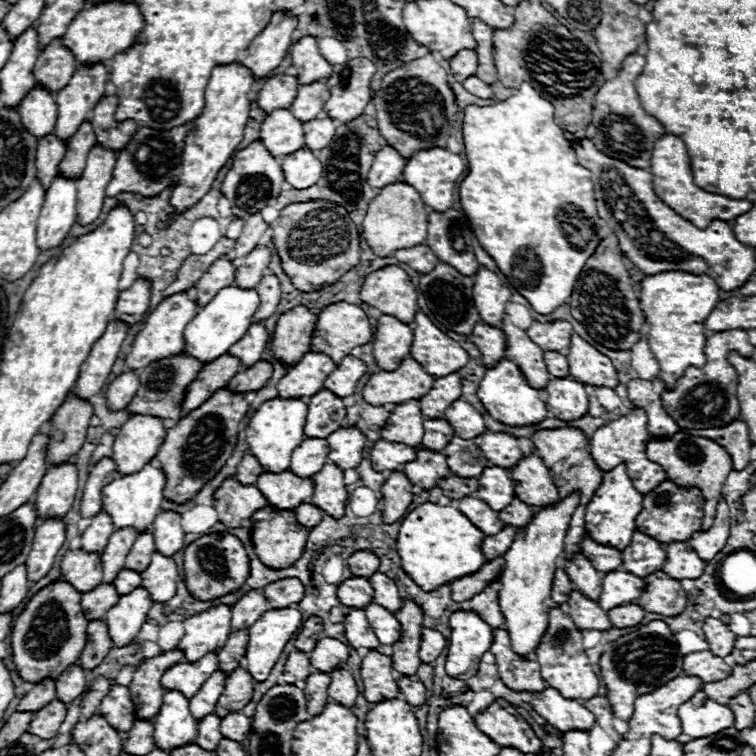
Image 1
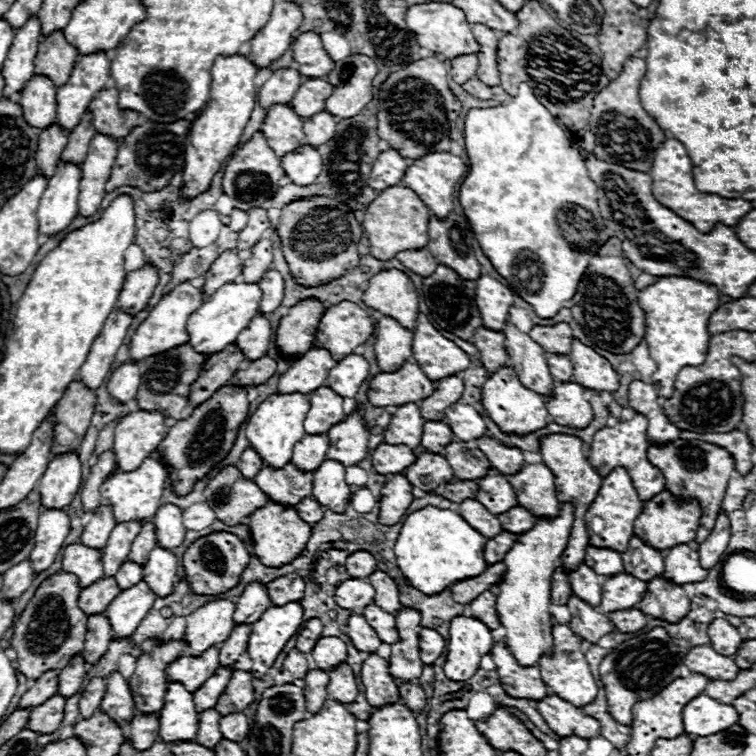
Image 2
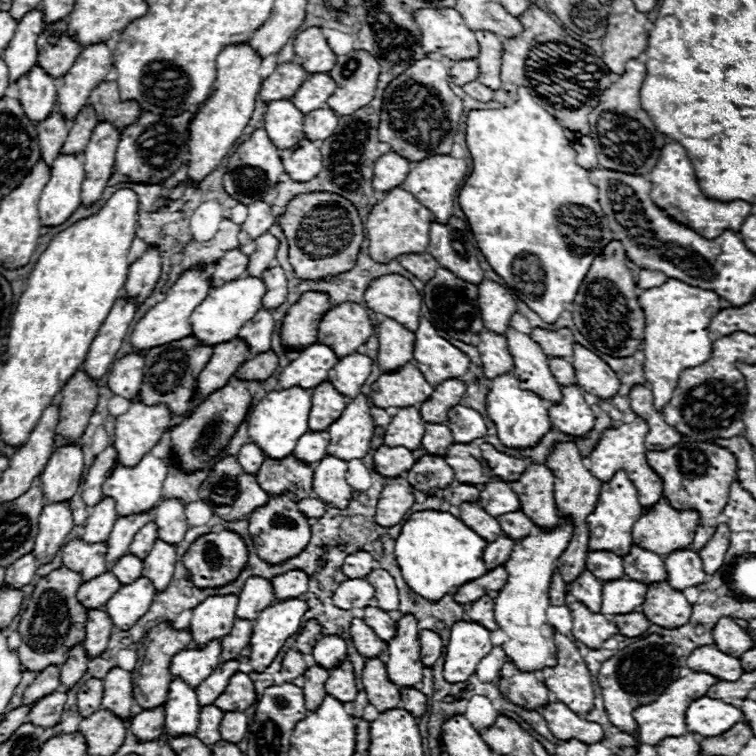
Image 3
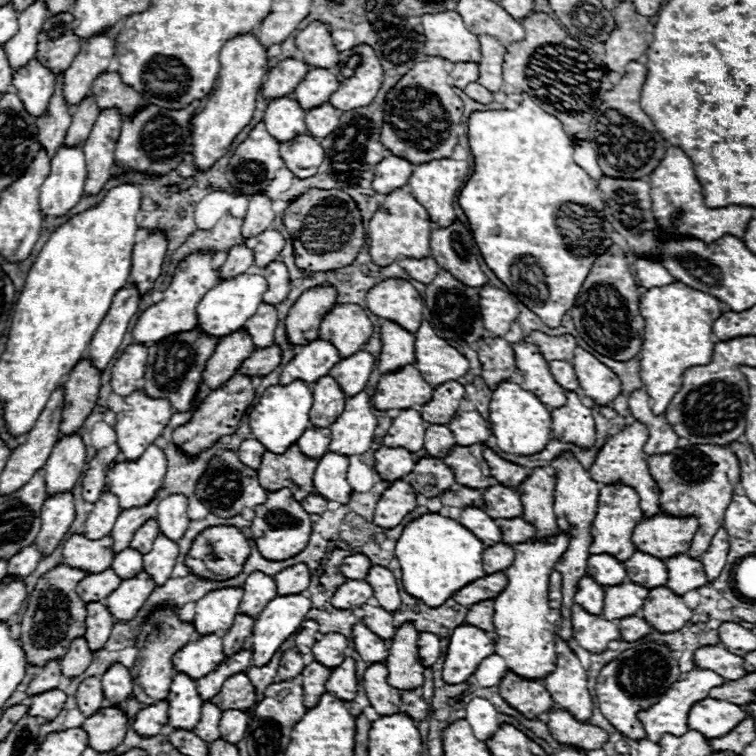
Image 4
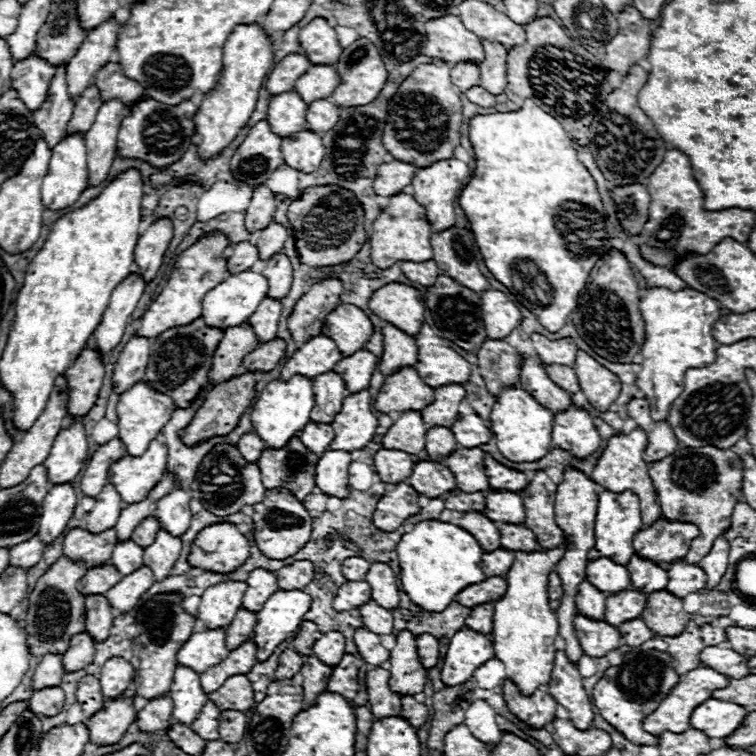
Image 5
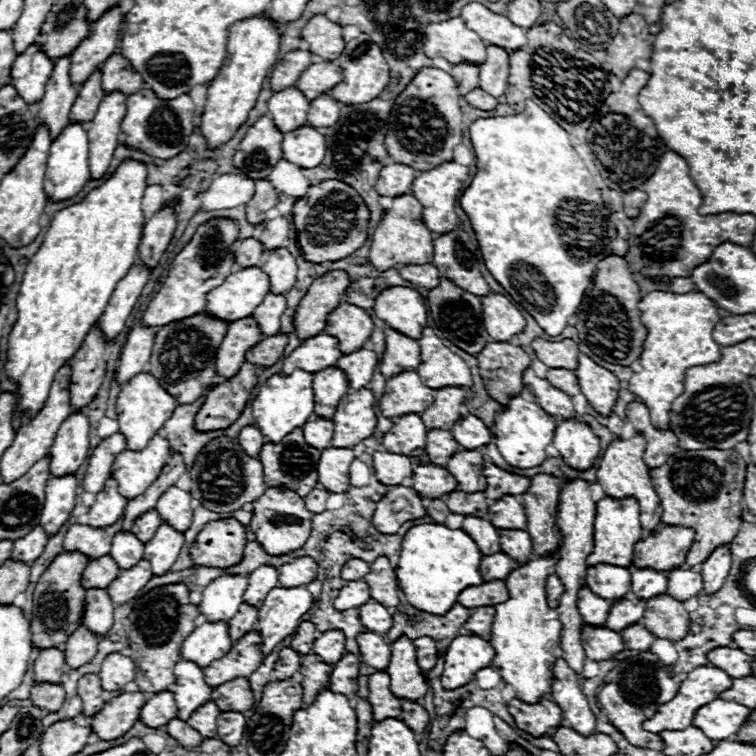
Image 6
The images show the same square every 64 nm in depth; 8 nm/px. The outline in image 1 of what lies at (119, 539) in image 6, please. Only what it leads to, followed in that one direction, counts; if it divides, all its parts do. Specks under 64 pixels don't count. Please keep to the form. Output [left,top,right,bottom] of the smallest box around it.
[114,568,140,596]

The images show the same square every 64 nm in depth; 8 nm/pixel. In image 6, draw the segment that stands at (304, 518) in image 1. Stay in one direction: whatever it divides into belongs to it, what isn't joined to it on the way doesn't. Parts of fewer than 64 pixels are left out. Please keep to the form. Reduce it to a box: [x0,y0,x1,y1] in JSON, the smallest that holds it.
[304,488,330,514]

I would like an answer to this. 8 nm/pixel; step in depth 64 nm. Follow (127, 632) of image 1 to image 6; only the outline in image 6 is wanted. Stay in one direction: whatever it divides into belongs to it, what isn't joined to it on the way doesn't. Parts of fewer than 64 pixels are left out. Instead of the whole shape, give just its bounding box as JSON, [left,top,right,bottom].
[106,560,152,604]

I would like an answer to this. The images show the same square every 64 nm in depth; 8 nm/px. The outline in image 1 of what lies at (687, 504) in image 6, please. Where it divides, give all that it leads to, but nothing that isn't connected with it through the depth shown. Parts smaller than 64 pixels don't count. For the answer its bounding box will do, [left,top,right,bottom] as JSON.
[646,432,732,530]

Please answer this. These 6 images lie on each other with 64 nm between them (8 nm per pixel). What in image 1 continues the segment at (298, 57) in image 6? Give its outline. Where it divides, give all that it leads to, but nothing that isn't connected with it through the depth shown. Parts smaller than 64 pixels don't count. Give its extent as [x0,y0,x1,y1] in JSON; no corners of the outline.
[258,76,298,112]

